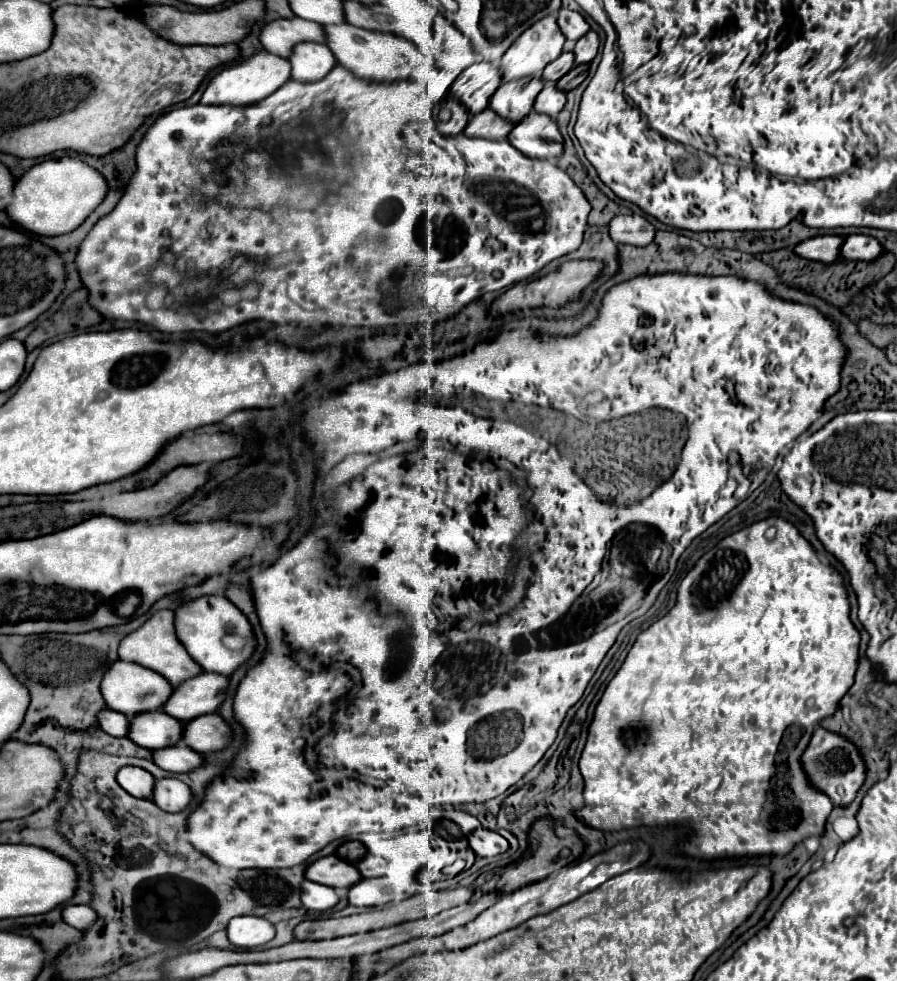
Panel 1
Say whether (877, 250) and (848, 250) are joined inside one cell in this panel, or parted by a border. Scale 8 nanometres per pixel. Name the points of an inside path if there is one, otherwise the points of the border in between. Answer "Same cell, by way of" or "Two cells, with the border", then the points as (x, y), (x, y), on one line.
Same cell, by way of (855, 254)

